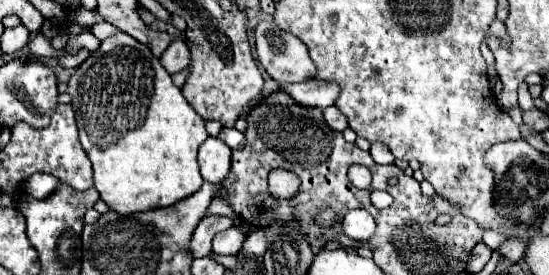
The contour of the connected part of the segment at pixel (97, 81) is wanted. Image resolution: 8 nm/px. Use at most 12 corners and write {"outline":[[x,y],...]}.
{"outline":[[114,32],[68,82],[118,214],[200,190],[204,120]]}

